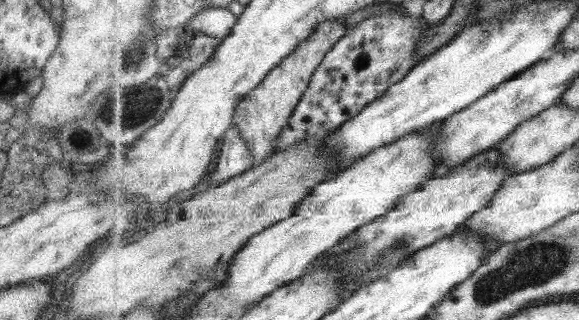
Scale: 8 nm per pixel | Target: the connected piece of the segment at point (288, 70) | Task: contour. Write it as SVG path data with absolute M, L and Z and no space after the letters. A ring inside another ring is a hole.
M346 17L338 18L337 20L321 21L314 30L312 36L308 37L306 41L300 42L284 61L277 65L268 75L265 80L253 89L244 99L239 103L235 113L235 125L238 131L242 133L250 153L254 160L264 159L268 154L273 155L277 153L278 139L282 135L284 128L289 126L290 117L294 113L294 109L300 103L302 96L310 87L315 71L323 63L327 53L347 34L348 26L346 25Z

